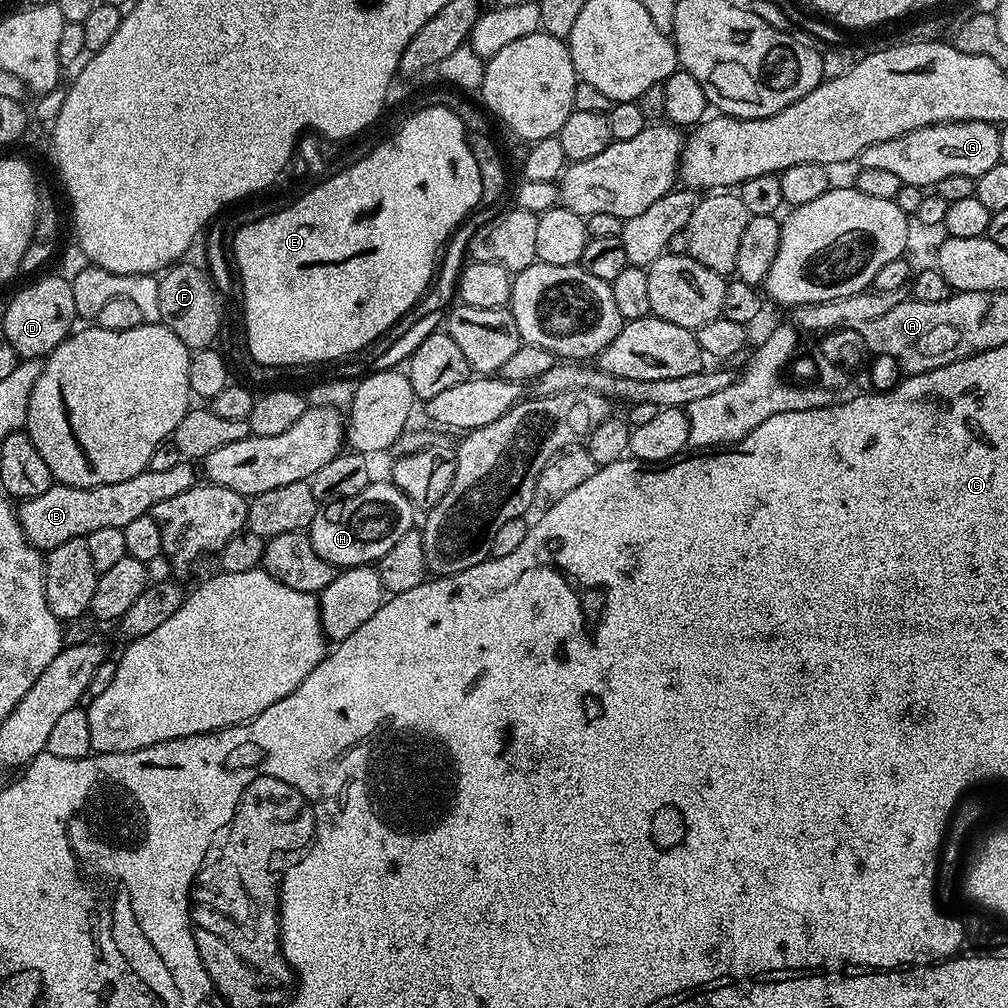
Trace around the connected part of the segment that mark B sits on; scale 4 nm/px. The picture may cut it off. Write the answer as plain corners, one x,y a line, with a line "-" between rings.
182,462
171,470
146,470
142,474
134,474
134,478
126,478
126,482
110,482
106,486
93,488
75,488
53,483
52,488
46,490
46,494
38,494
38,498
30,498
19,505
18,515
24,537
36,548
47,550
62,546
62,542
70,542
70,538
86,538
94,530
102,530
102,526
123,529
129,522
134,522
134,518
149,515
152,508
158,506
158,502
166,502
166,498
175,498
176,495
194,487
198,482
198,472
192,468
195,467
191,463

